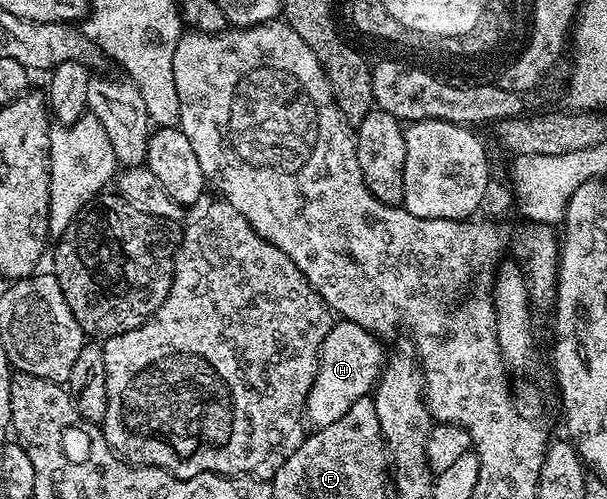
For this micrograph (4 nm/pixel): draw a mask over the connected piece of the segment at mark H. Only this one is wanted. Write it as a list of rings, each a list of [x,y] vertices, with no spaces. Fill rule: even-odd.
[[[343,319],[334,322],[327,338],[323,338],[321,343],[315,382],[305,403],[305,419],[314,429],[339,422],[339,418],[343,418],[343,414],[347,414],[355,402],[366,399],[376,389],[387,359],[386,349],[381,349],[381,344],[378,337],[355,322]]]

